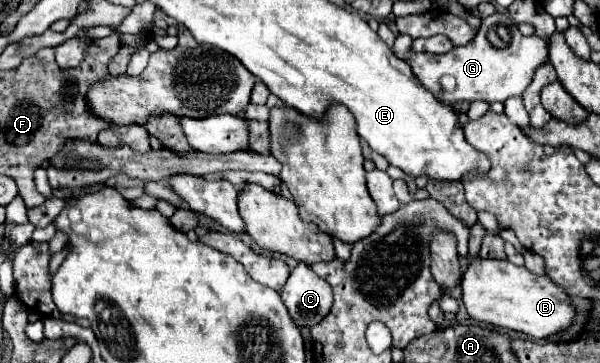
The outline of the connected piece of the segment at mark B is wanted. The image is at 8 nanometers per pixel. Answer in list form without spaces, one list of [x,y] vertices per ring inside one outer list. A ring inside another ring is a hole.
[[[473,259],[463,273],[461,291],[471,319],[519,331],[533,339],[549,339],[567,331],[577,313],[569,295],[547,275],[535,275],[505,259]]]

